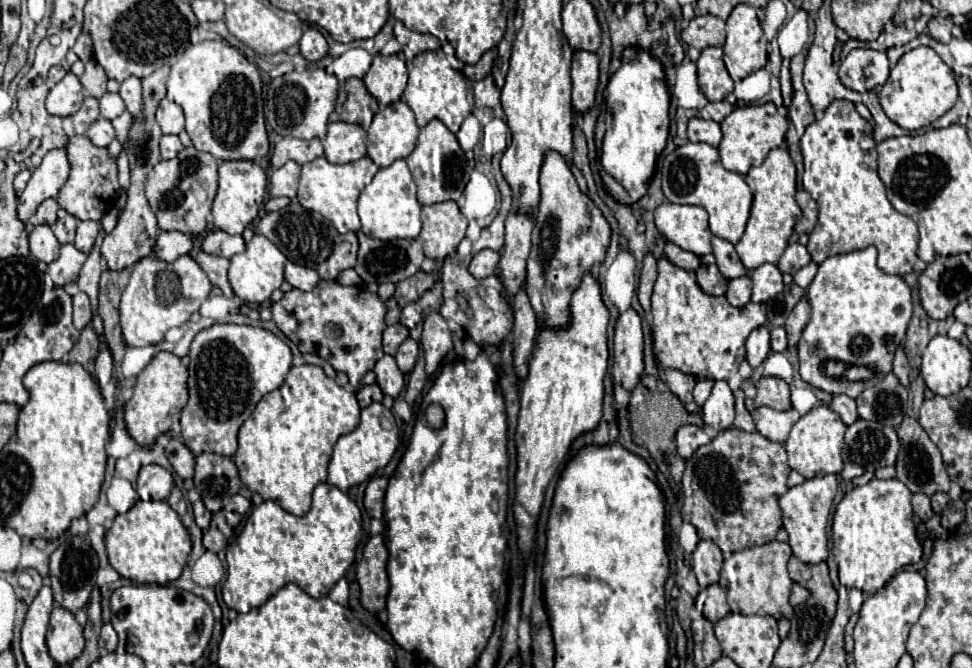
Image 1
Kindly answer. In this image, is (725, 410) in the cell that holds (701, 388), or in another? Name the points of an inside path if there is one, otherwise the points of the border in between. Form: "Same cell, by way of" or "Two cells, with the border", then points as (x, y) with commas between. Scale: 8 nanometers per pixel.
Two cells, with the border (701, 408), (705, 404), (705, 401), (709, 398), (714, 382)

